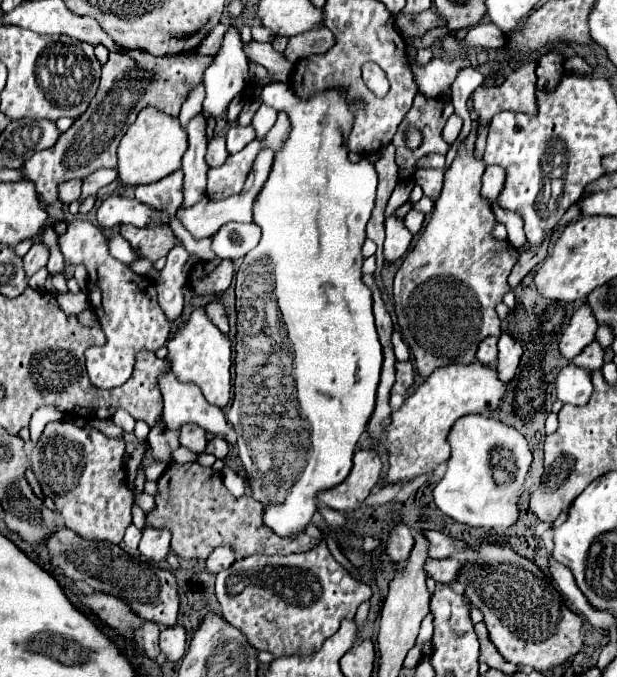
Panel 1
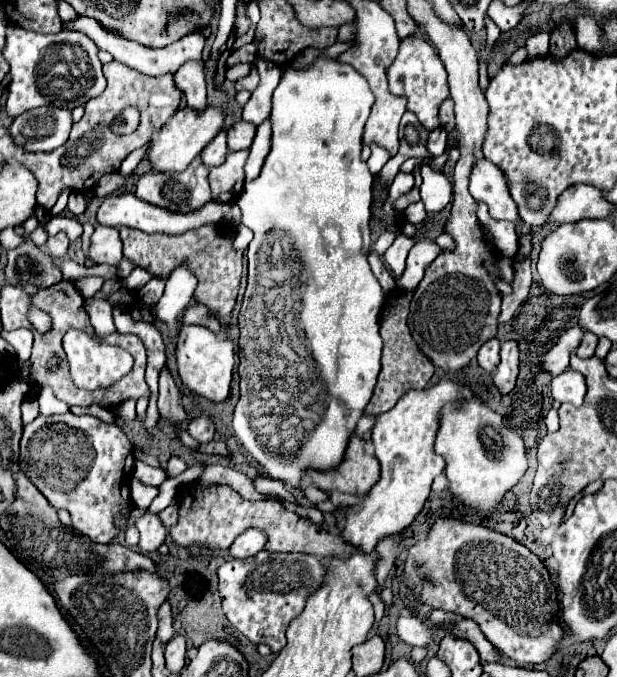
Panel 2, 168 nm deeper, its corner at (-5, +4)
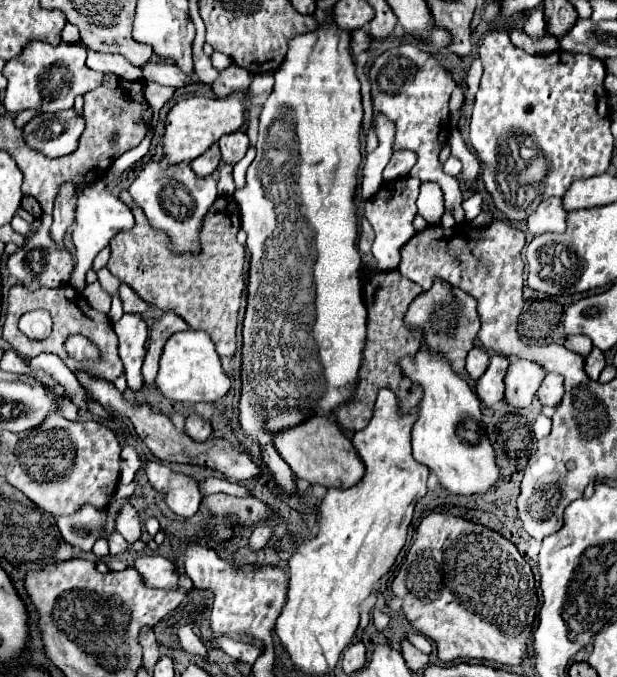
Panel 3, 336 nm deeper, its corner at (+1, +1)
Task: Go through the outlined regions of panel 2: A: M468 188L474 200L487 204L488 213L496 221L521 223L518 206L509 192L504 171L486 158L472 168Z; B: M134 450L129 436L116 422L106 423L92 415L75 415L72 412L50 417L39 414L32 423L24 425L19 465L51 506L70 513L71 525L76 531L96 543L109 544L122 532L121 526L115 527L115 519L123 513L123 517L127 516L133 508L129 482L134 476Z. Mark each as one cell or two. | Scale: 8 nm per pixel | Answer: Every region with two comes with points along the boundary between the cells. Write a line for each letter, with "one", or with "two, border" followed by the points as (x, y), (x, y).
A: one
B: one

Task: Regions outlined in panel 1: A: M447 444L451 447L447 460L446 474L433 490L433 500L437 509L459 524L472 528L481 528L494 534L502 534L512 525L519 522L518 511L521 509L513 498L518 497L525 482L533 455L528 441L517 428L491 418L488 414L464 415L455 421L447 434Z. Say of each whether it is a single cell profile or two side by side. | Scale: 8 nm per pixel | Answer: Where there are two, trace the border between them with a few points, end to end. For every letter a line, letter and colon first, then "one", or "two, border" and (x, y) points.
A: one

